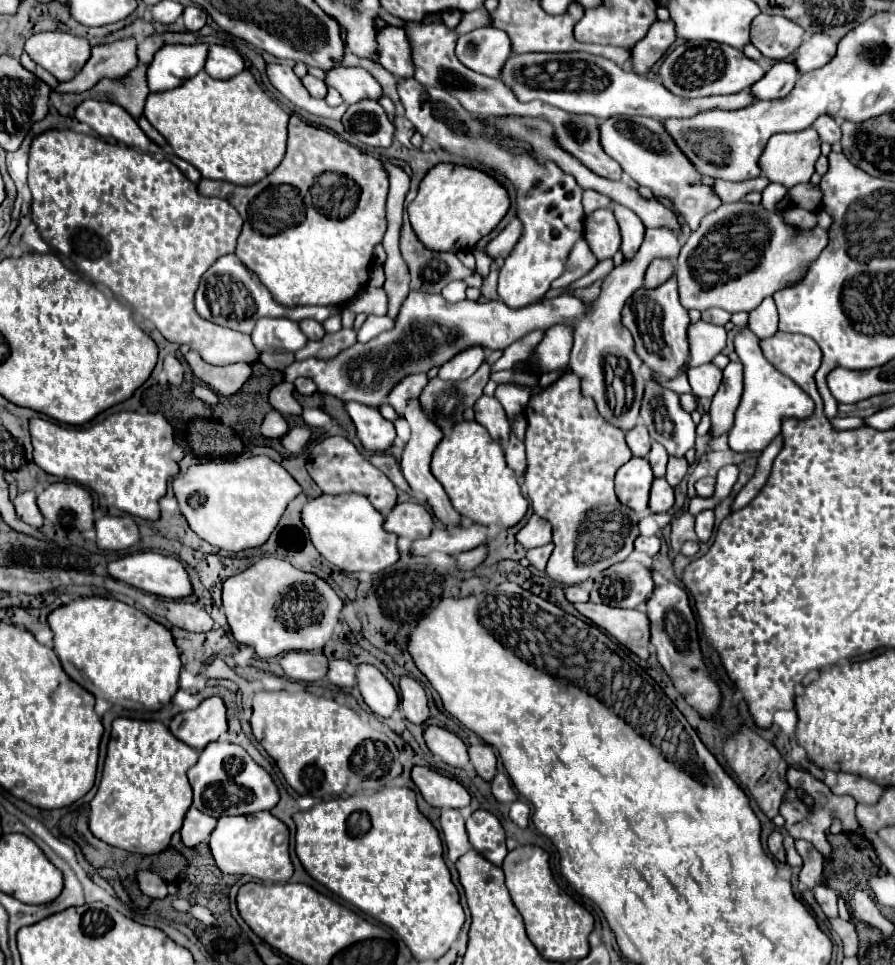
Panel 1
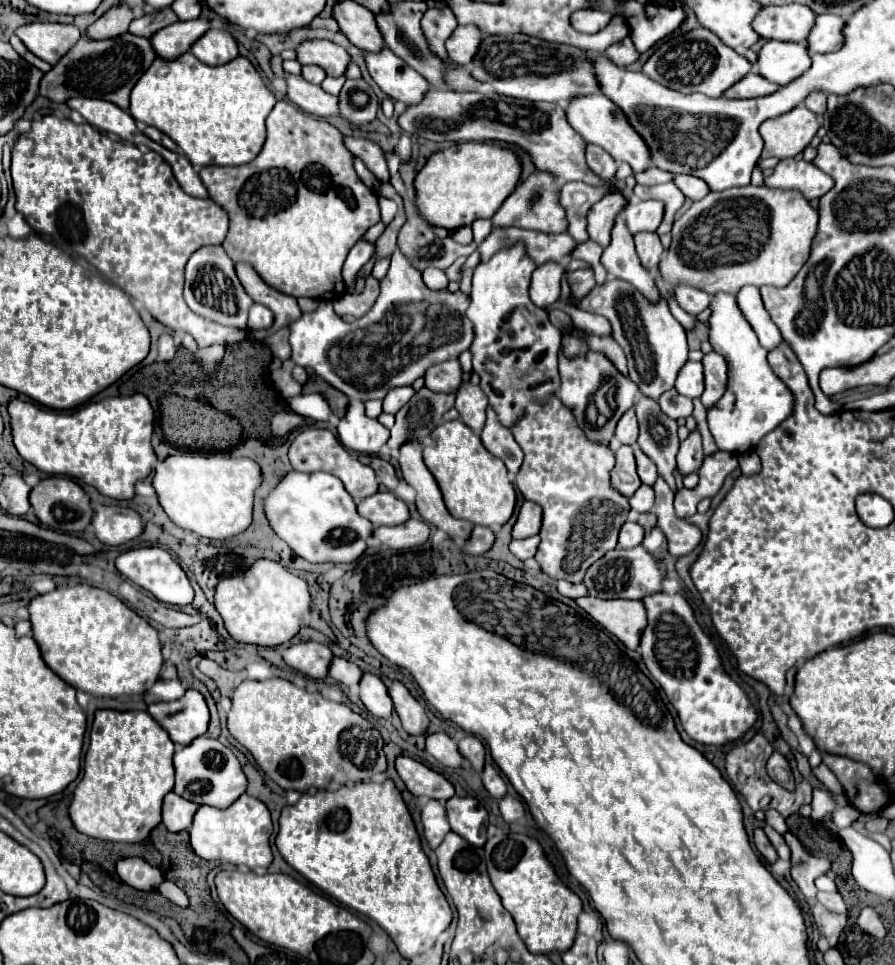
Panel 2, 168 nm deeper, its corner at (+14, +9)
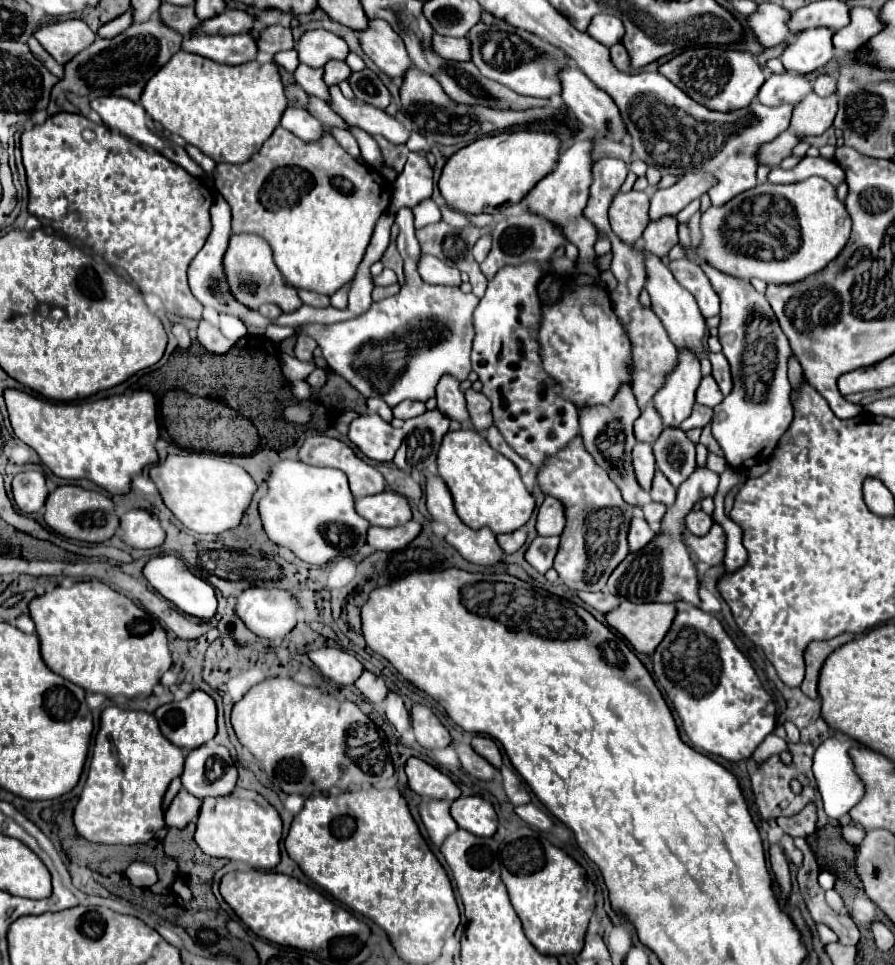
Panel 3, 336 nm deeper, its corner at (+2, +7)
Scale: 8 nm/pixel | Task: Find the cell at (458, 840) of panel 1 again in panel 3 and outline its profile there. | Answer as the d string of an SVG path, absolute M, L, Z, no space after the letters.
M430 800L428 804L420 804L420 816L426 826L426 832L434 846L442 846L442 842L458 830L458 824L450 816L450 802L448 800Z

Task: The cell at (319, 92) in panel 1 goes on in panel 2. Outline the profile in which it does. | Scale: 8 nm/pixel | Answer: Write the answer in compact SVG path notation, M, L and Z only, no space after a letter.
M302 66L302 78L312 84L320 84L326 78L326 72L320 66Z

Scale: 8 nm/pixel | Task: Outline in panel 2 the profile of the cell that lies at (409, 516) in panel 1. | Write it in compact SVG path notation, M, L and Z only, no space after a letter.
M376 492L374 496L360 500L358 514L368 518L374 524L374 528L404 524L406 518L410 518L408 506L402 500L398 500L392 492Z

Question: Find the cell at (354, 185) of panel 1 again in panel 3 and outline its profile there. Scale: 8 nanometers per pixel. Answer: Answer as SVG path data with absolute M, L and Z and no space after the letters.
M278 126L264 142L262 150L248 162L216 164L214 188L232 208L232 234L260 234L260 238L270 244L274 262L288 284L298 290L310 290L324 296L332 296L352 280L370 242L376 220L384 214L392 196L392 184L370 166L352 160L336 138L332 138L330 128L324 128L318 140L304 142L290 134L290 130Z

